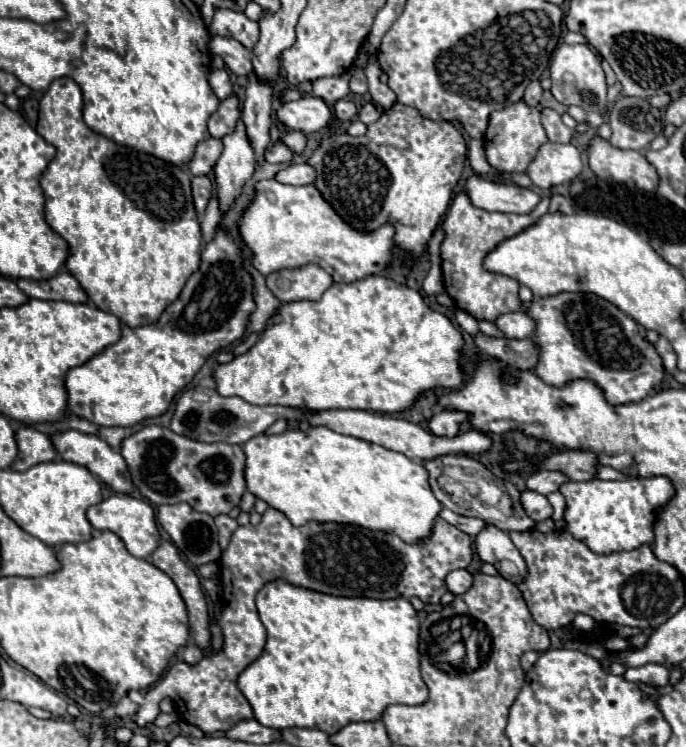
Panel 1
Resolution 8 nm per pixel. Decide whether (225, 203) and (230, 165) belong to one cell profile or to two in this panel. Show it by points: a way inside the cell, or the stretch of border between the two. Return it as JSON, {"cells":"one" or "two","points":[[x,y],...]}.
{"cells":"one","points":[[237,190]]}

